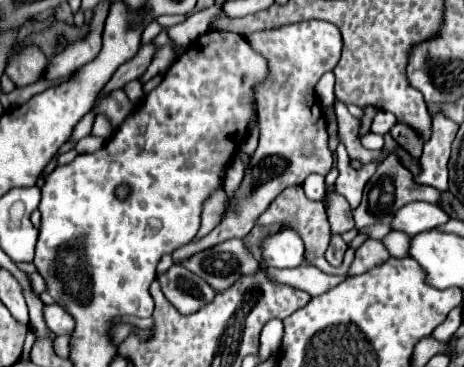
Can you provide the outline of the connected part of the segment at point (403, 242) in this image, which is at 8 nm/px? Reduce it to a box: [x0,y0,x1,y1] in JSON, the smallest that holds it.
[382,231,410,257]

